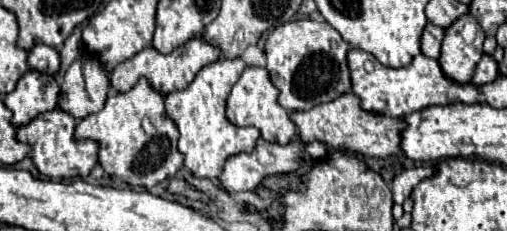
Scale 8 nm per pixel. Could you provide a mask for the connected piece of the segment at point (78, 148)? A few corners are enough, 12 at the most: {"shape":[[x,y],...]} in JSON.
{"shape":[[55,107],[19,127],[39,173],[85,179],[99,141],[75,139],[77,119]]}

